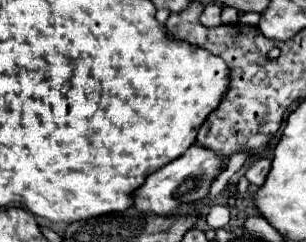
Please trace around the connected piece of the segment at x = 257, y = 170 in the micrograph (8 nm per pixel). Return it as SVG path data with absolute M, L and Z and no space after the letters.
M259 158L259 160L255 160L255 162L251 164L251 168L245 172L245 178L247 178L251 184L255 184L255 186L263 186L269 170L271 170L271 160L269 160L269 158Z

